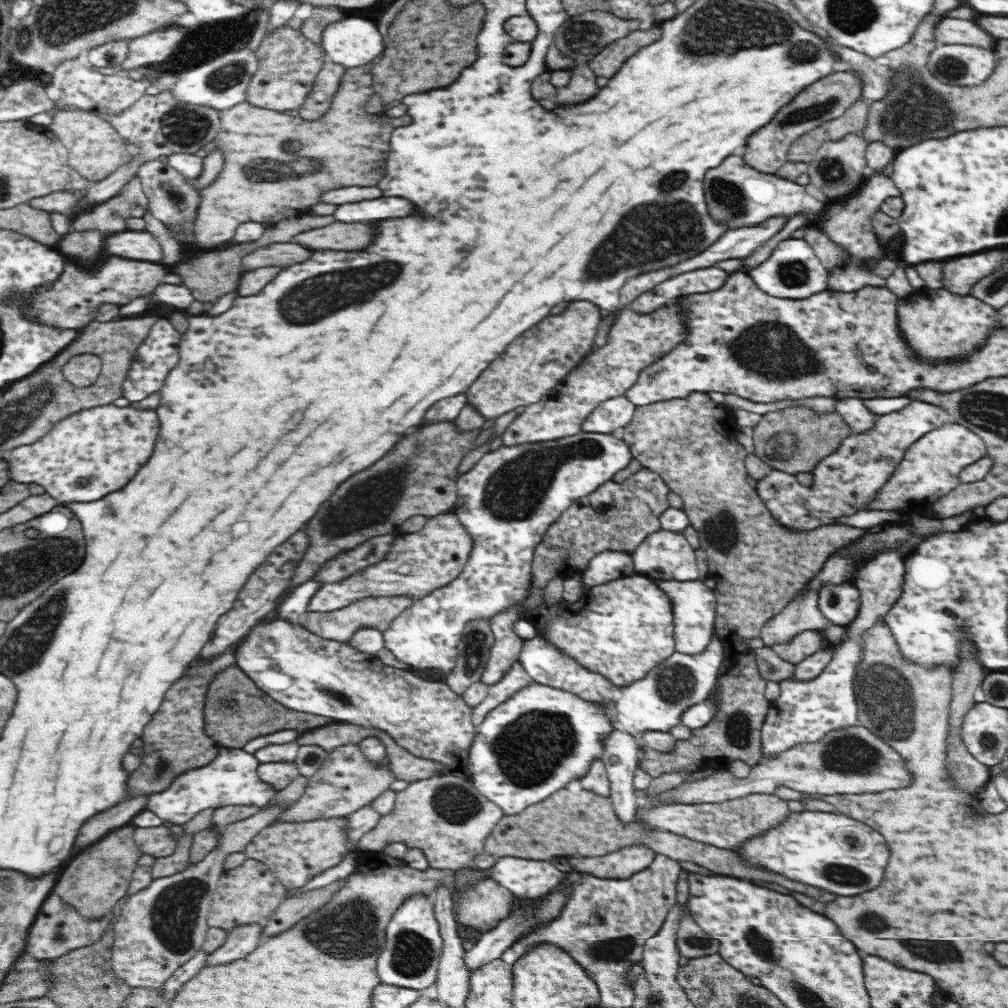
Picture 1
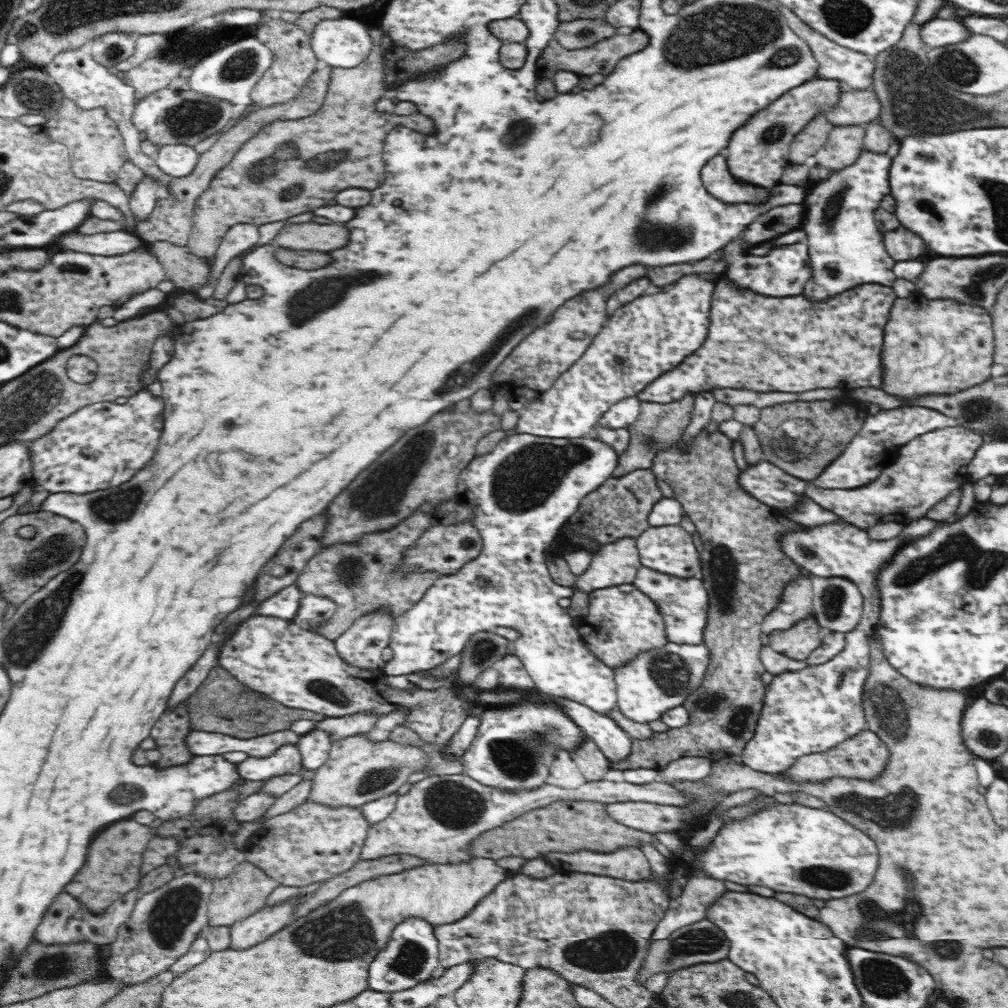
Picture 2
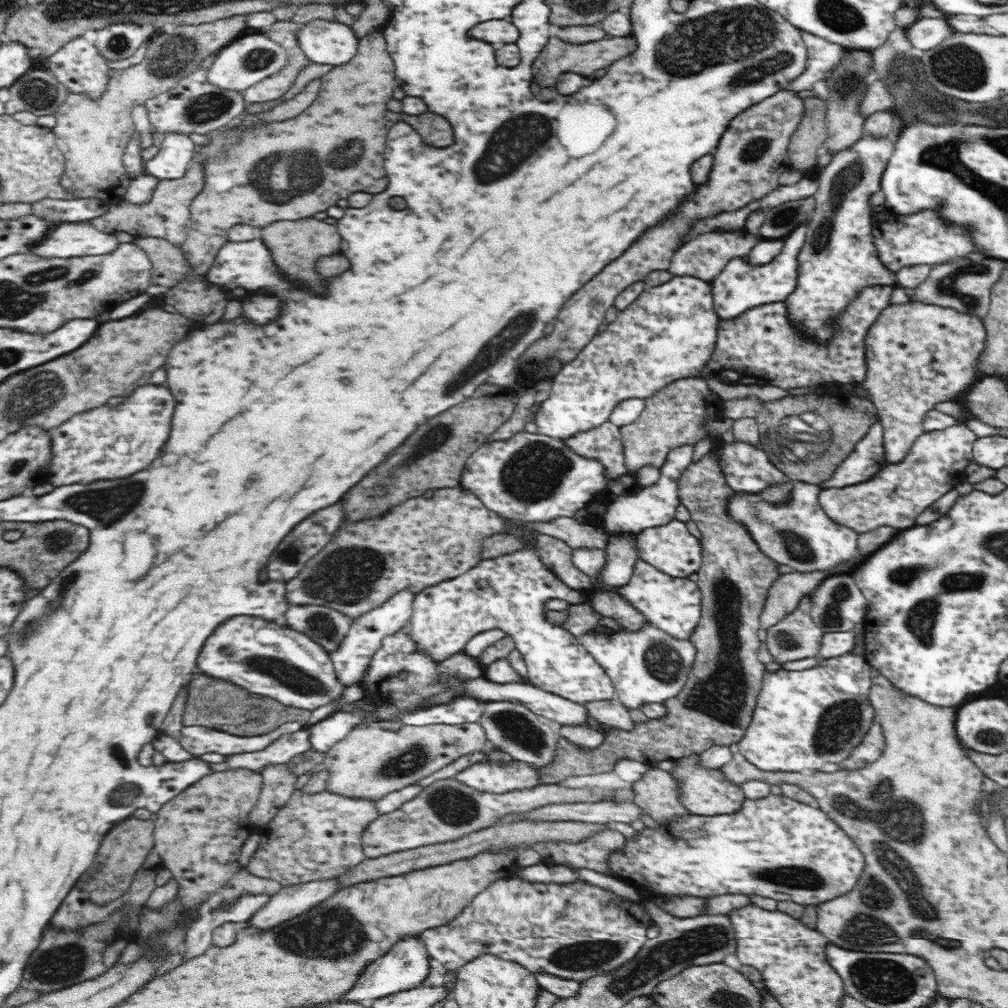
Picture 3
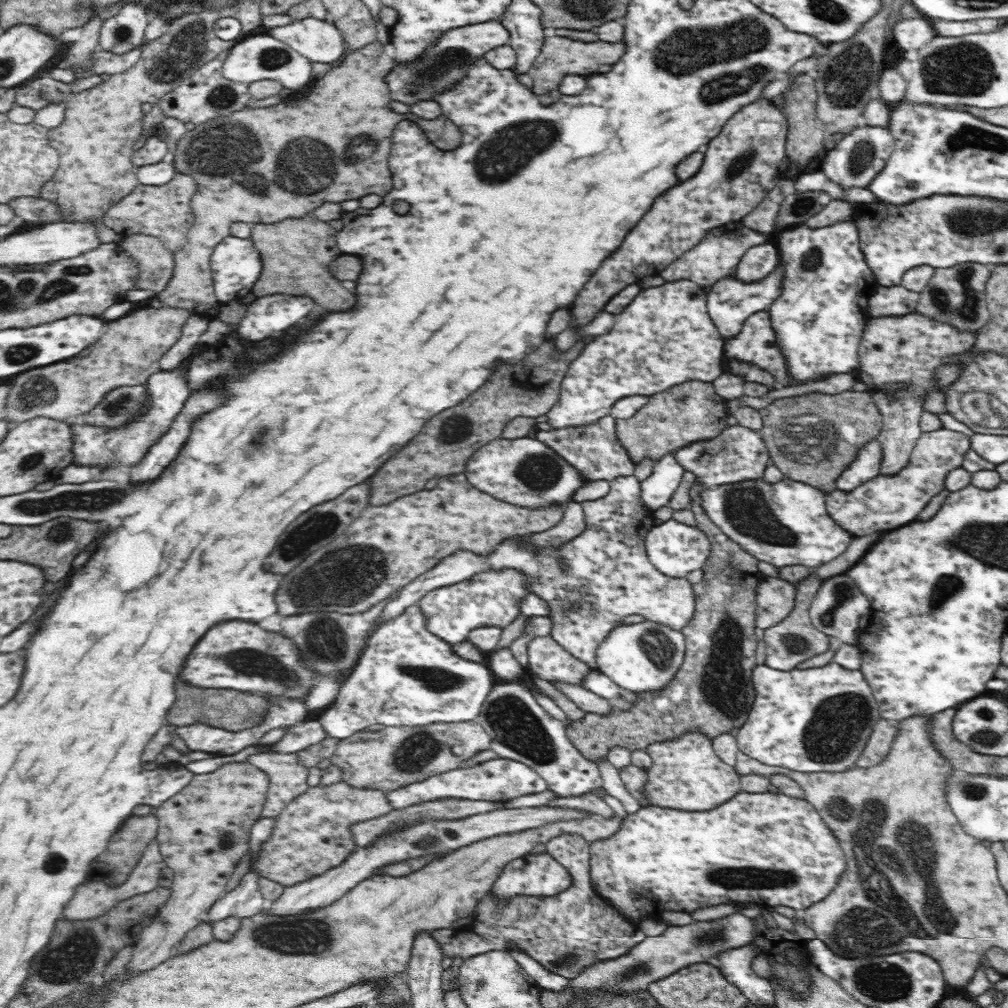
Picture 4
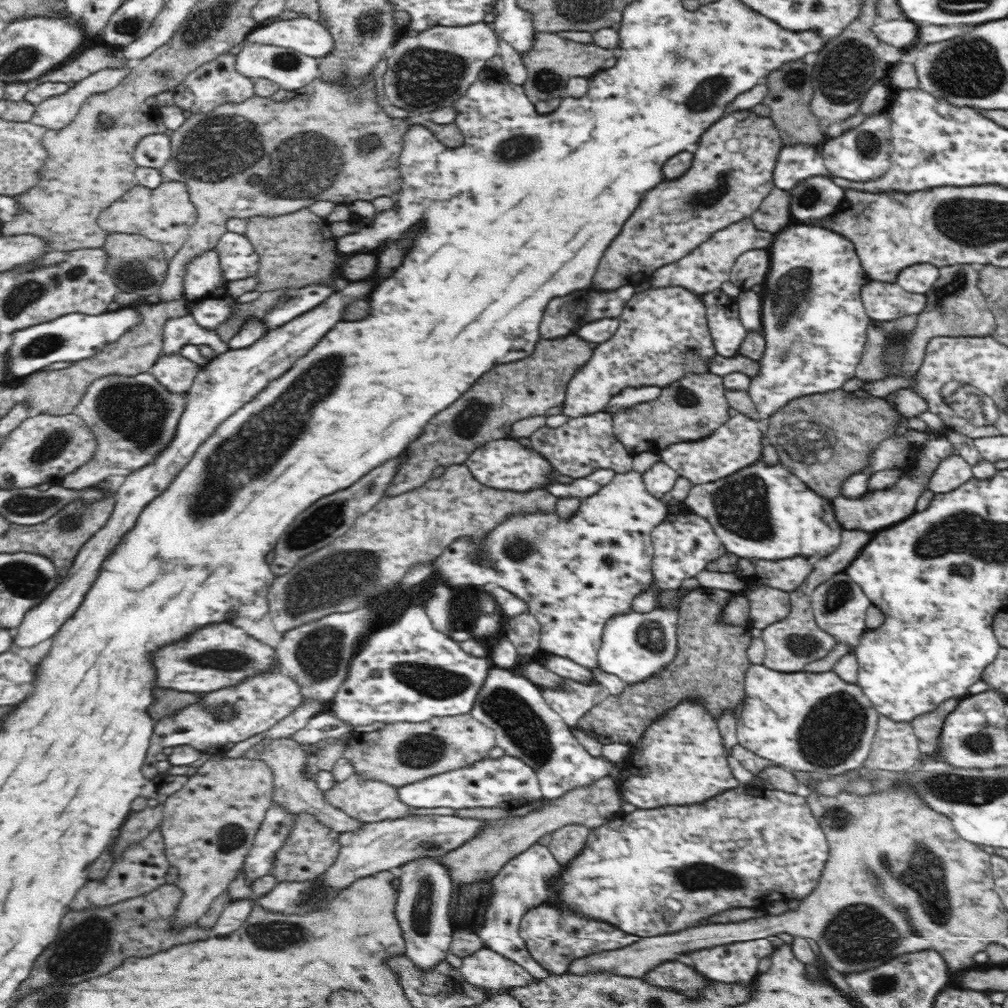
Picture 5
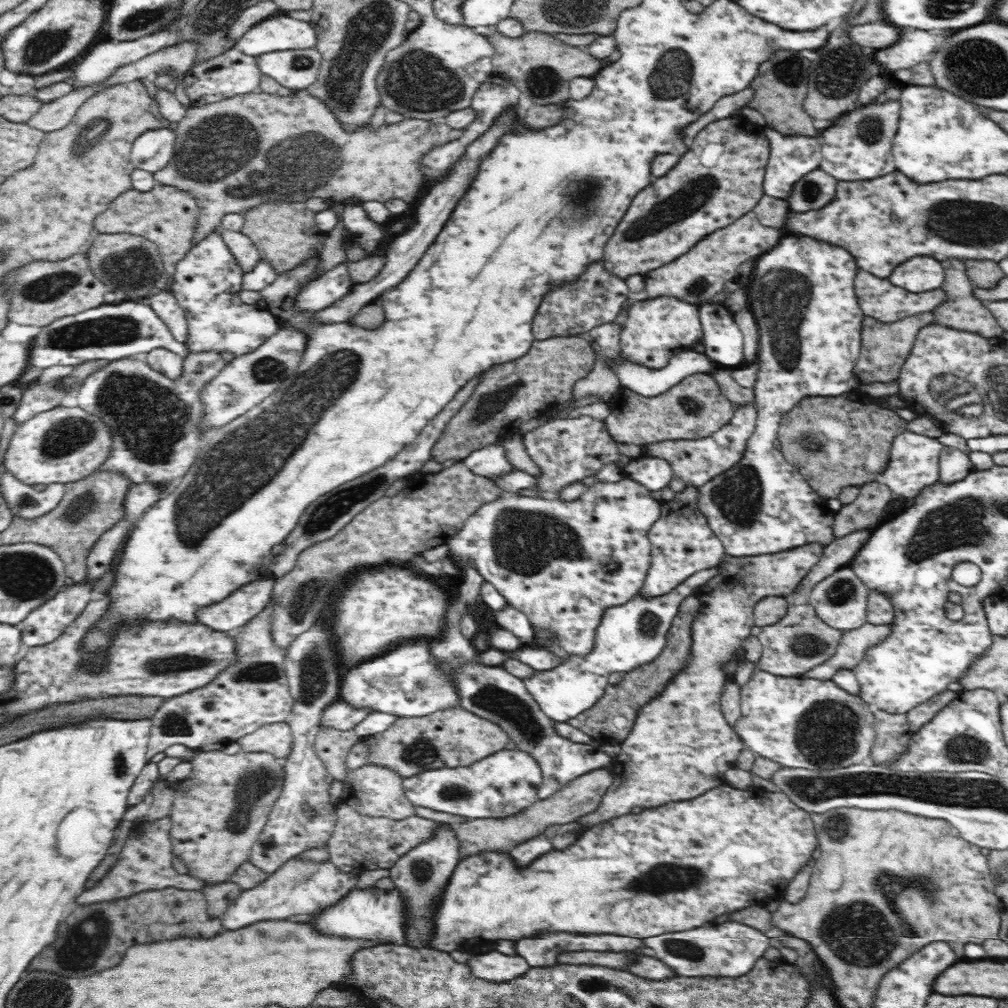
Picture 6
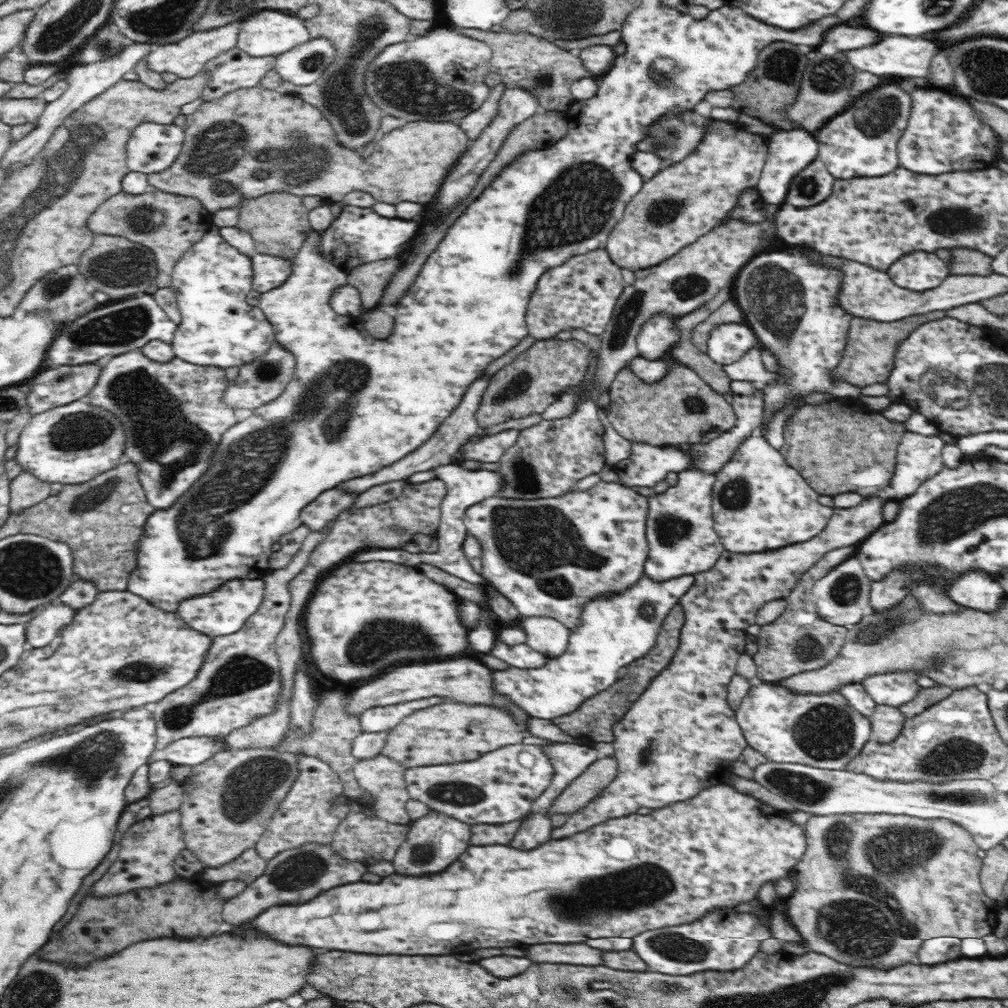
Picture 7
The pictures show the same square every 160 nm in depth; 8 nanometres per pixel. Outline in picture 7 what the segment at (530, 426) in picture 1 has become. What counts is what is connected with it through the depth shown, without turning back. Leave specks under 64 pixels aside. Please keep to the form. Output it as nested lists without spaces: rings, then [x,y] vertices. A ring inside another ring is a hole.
[[[667,312],[652,314],[636,334],[638,356],[655,361],[669,355],[670,350],[680,342],[680,318]]]

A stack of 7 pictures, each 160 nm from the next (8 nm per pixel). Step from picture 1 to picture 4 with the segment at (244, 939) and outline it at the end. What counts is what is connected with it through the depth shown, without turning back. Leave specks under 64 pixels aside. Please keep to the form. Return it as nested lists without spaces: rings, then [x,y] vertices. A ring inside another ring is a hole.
[[[538,806],[522,808],[498,808],[492,812],[472,815],[456,821],[424,821],[412,828],[388,833],[369,847],[356,847],[344,862],[337,867],[327,870],[324,874],[309,878],[307,881],[296,883],[294,886],[284,887],[283,893],[275,901],[268,903],[266,912],[269,915],[297,915],[324,906],[330,906],[346,892],[352,890],[359,882],[374,875],[374,870],[380,866],[400,862],[408,858],[418,858],[426,854],[444,853],[444,850],[456,850],[469,844],[492,838],[496,835],[507,835],[518,831],[528,831],[545,826],[546,823],[560,822],[561,820],[580,819],[593,812],[579,808],[565,806]]]

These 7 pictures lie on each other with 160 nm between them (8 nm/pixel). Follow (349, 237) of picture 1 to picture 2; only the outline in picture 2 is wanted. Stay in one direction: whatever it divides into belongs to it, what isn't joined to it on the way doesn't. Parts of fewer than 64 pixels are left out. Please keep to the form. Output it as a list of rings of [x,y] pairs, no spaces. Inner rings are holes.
[[[288,224],[276,236],[276,244],[292,250],[338,250],[348,242],[348,230],[342,224]]]

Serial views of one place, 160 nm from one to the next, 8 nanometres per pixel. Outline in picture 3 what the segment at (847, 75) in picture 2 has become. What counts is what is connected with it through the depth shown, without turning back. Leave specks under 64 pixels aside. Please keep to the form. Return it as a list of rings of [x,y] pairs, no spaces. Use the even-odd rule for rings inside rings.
[[[802,29],[798,31],[807,48],[808,67],[802,76],[798,76],[790,84],[789,90],[796,93],[811,90],[818,81],[827,81],[846,52],[844,47],[828,42],[820,36],[814,36]]]

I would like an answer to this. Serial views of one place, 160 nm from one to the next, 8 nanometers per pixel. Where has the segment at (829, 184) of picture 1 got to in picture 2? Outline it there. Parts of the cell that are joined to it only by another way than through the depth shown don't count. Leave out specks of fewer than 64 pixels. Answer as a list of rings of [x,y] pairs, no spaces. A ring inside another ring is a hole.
[[[842,127],[832,128],[827,143],[812,157],[811,163],[824,168],[823,172],[842,170],[849,167],[860,156],[865,138],[864,128]]]

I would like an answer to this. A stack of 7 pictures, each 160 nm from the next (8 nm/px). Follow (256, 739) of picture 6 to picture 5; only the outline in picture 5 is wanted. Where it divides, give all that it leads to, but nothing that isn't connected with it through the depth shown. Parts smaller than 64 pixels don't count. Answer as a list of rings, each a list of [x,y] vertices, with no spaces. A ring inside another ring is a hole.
[[[292,737],[279,739],[262,739],[260,744],[256,744],[244,757],[250,759],[260,759],[267,763],[273,774],[275,787],[274,801],[272,805],[281,804],[289,813],[308,813],[309,816],[317,818],[318,822],[326,826],[327,829],[338,833],[355,833],[364,828],[364,823],[348,816],[343,810],[330,805],[324,798],[323,791],[318,788],[316,782],[309,780],[303,771],[305,770],[304,747],[298,745]]]

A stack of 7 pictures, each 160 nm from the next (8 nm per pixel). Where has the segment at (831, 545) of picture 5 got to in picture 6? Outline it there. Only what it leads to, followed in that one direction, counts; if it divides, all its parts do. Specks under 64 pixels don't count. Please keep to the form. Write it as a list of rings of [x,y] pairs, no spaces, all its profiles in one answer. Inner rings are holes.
[[[784,232],[774,248],[756,258],[755,265],[752,286],[746,290],[759,328],[756,360],[759,368],[752,388],[757,414],[755,431],[748,439],[740,462],[696,490],[699,509],[722,542],[725,553],[732,557],[778,554],[808,546],[809,543],[824,542],[823,546],[826,547],[834,540],[832,522],[836,512],[830,510],[830,514],[826,514],[826,504],[822,498],[804,482],[803,474],[796,466],[782,458],[782,453],[774,448],[774,440],[783,414],[792,410],[804,397],[839,397],[858,390],[859,381],[853,370],[854,362],[861,353],[861,326],[865,317],[854,294],[854,280],[860,268],[856,259],[840,246],[802,234],[792,236],[792,233]]]

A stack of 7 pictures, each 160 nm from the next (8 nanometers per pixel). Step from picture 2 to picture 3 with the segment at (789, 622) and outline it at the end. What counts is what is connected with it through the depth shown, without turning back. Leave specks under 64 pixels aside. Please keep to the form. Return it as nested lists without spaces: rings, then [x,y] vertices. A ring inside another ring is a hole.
[[[796,571],[776,579],[765,598],[765,606],[760,616],[761,628],[768,630],[784,620],[788,614],[792,614],[800,606],[801,599],[816,591],[826,578],[827,574],[820,572]]]

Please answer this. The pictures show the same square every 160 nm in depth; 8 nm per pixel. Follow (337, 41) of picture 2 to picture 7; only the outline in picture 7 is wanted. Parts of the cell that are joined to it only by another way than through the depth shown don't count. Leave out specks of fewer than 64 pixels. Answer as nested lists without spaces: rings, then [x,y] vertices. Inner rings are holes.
[[[259,10],[253,15],[248,13],[241,23],[237,34],[237,47],[254,58],[278,56],[288,52],[292,47],[308,43],[309,30],[304,26],[303,20],[296,14],[287,15],[277,10]]]

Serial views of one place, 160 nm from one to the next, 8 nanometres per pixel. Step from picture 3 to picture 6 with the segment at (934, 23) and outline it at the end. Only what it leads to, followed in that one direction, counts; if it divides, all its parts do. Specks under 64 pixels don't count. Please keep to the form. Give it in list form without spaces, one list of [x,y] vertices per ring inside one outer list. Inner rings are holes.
[[[884,21],[874,24],[860,24],[849,28],[849,35],[860,46],[888,48],[894,42],[898,42],[898,38],[900,38],[900,32],[896,28],[897,26]]]

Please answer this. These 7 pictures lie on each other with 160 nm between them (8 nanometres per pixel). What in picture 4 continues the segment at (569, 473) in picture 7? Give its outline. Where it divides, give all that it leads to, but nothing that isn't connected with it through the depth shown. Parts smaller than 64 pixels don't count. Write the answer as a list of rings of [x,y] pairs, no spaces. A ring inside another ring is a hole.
[[[610,414],[605,415],[604,418],[595,423],[563,429],[550,429],[549,431],[535,430],[533,435],[560,454],[578,473],[581,473],[585,480],[611,481],[619,476],[633,475],[636,465],[618,440],[615,422],[616,419]]]

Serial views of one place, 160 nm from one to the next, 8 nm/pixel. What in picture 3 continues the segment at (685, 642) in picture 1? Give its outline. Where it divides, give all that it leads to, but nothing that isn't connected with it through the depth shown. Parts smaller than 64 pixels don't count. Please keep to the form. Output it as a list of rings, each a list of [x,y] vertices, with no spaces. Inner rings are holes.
[[[643,559],[636,562],[631,582],[626,586],[613,589],[604,586],[593,586],[588,591],[582,592],[585,600],[590,600],[596,592],[616,592],[622,600],[629,602],[629,605],[636,609],[645,621],[650,622],[656,628],[662,629],[664,633],[677,639],[690,640],[693,630],[701,618],[701,591],[697,582],[687,578],[673,578],[655,566],[647,564]]]

